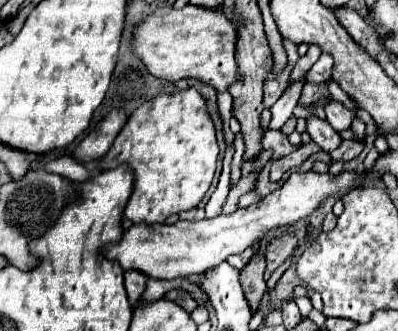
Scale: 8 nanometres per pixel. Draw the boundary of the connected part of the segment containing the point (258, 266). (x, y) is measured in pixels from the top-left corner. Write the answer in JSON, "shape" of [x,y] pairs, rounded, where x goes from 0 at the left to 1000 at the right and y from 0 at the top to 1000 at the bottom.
{"shape":[[[641,737],[636,749],[641,749],[636,785],[606,816],[606,864],[611,864],[616,900],[621,900],[636,949],[641,949],[641,937],[656,912],[656,894],[666,882],[666,846],[661,846],[666,779],[661,779],[661,767],[651,767],[651,737]]]}

